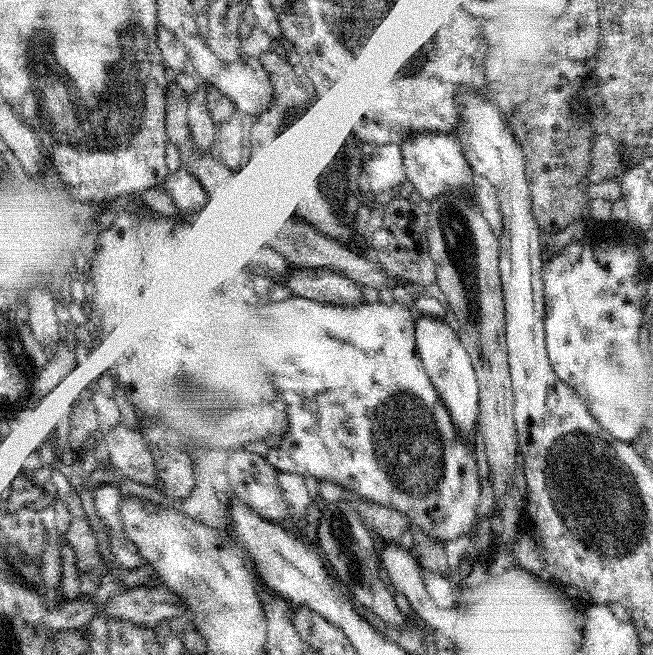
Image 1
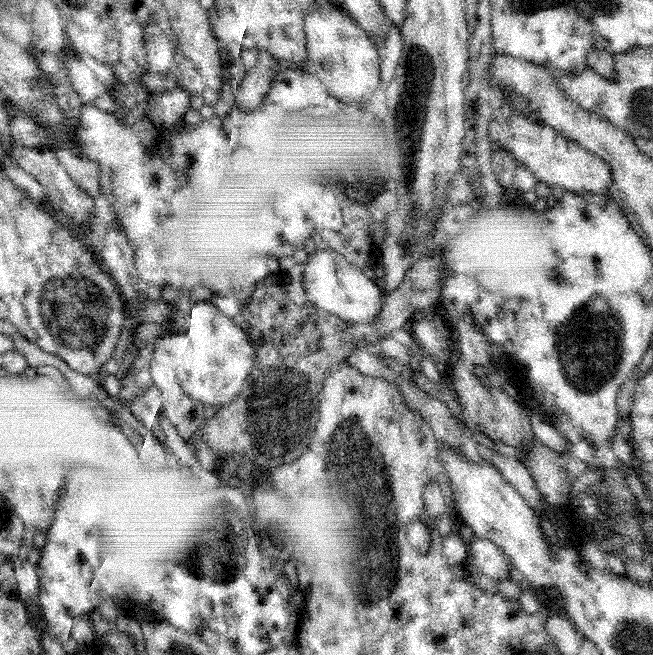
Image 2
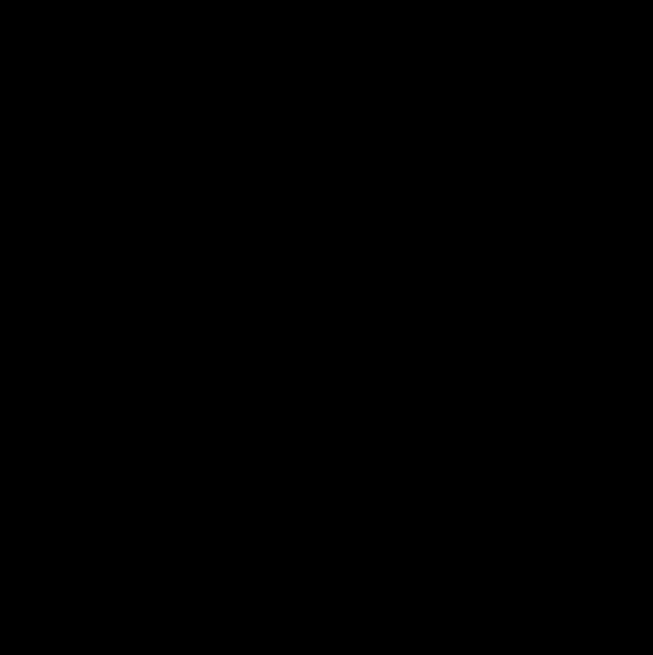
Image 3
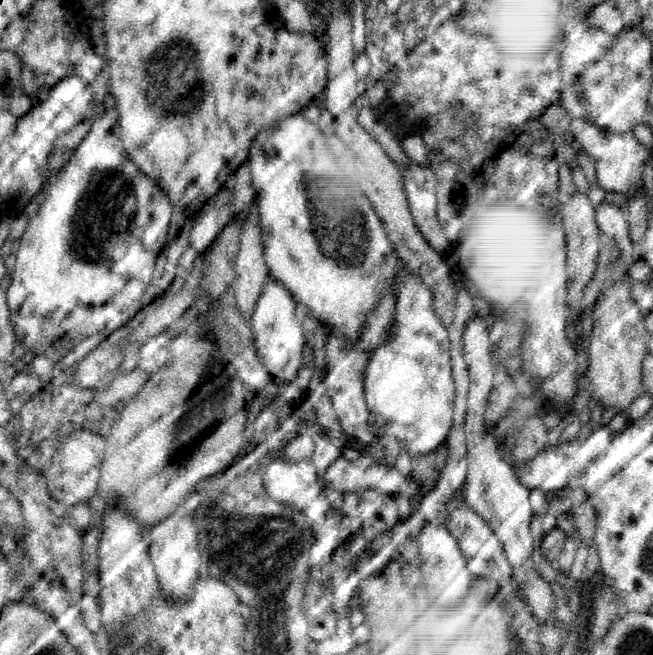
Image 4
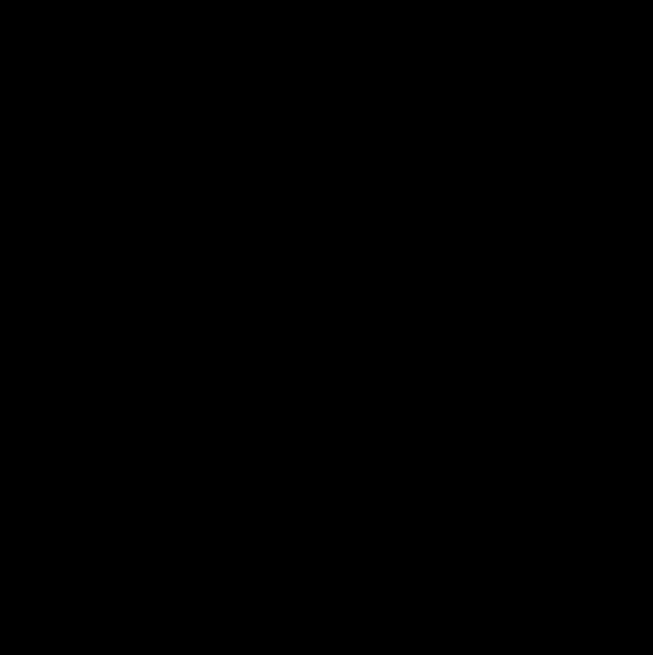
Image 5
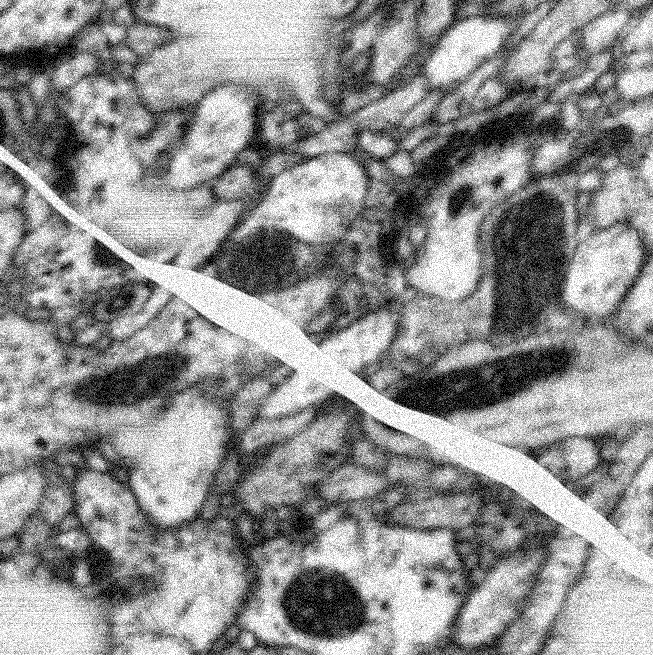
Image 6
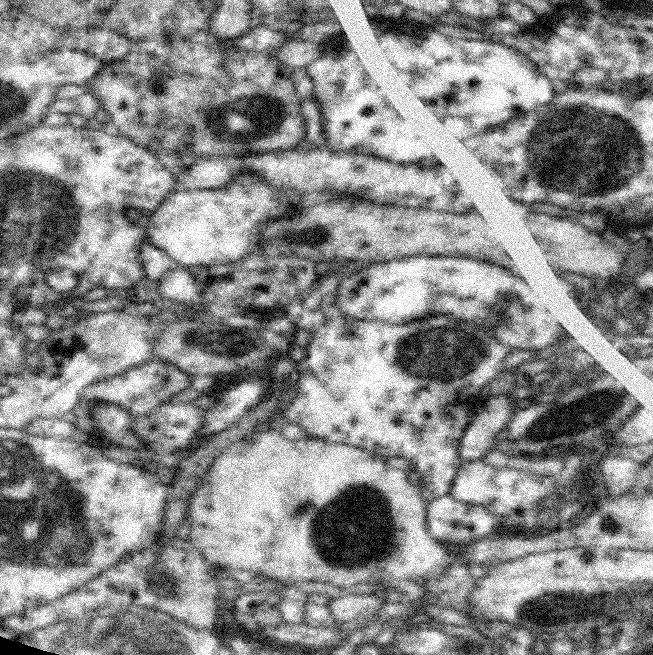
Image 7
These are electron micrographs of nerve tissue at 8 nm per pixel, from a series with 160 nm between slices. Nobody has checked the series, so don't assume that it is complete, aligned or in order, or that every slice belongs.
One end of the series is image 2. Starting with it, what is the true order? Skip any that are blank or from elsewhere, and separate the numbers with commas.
2, 6, 4, 1, 7

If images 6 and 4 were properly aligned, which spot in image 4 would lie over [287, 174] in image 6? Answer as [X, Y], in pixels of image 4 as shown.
[463, 400]

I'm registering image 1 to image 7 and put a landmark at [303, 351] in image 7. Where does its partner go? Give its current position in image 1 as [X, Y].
[370, 302]

